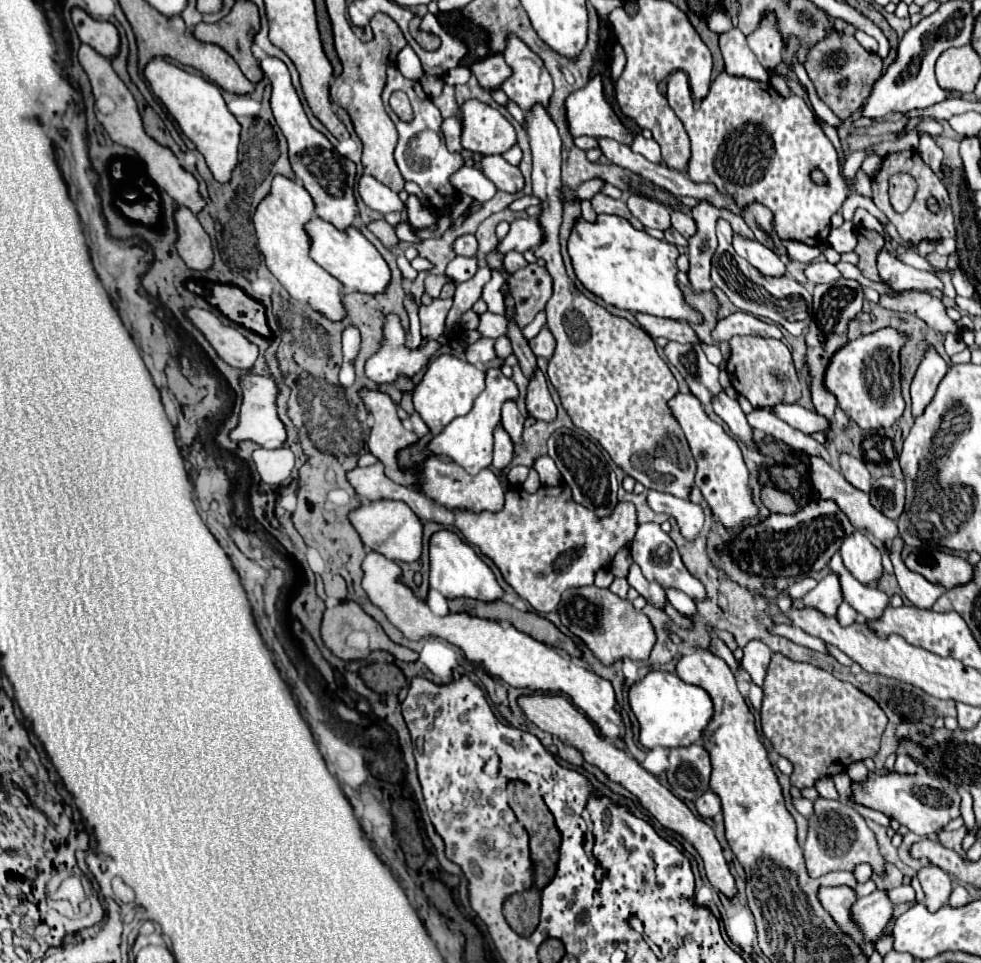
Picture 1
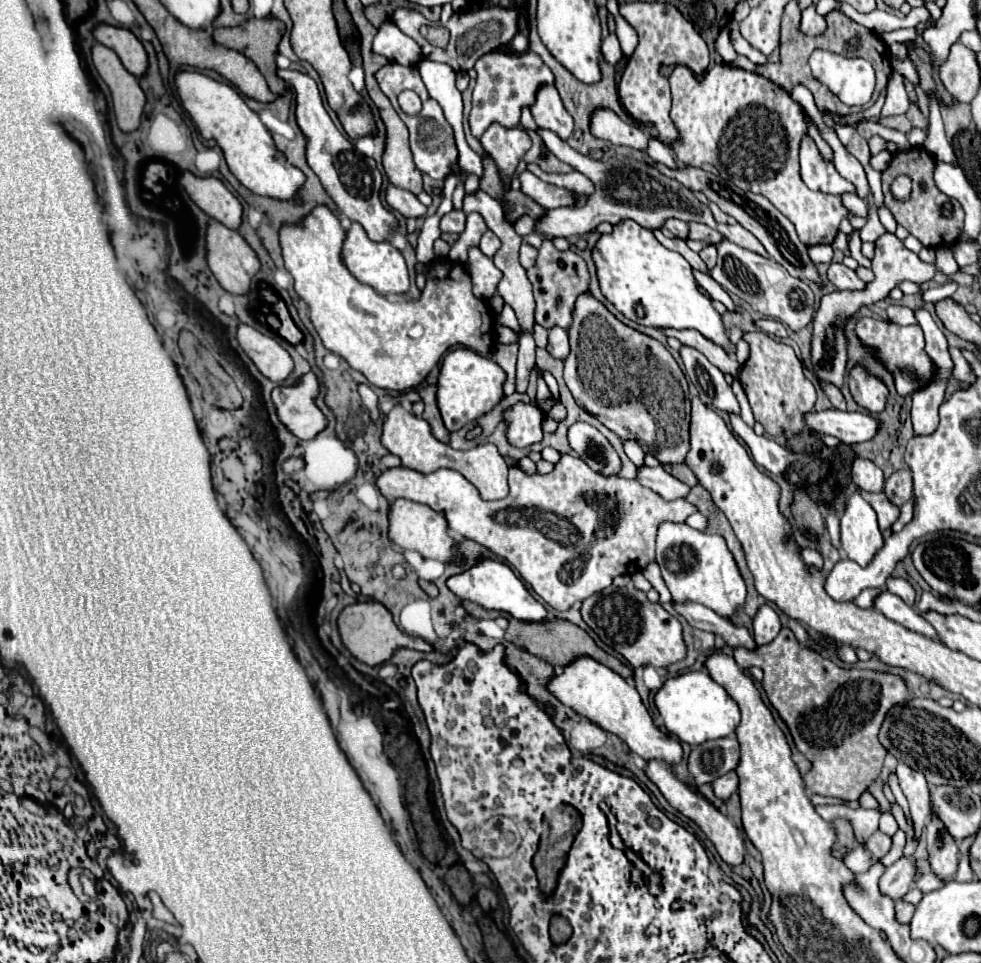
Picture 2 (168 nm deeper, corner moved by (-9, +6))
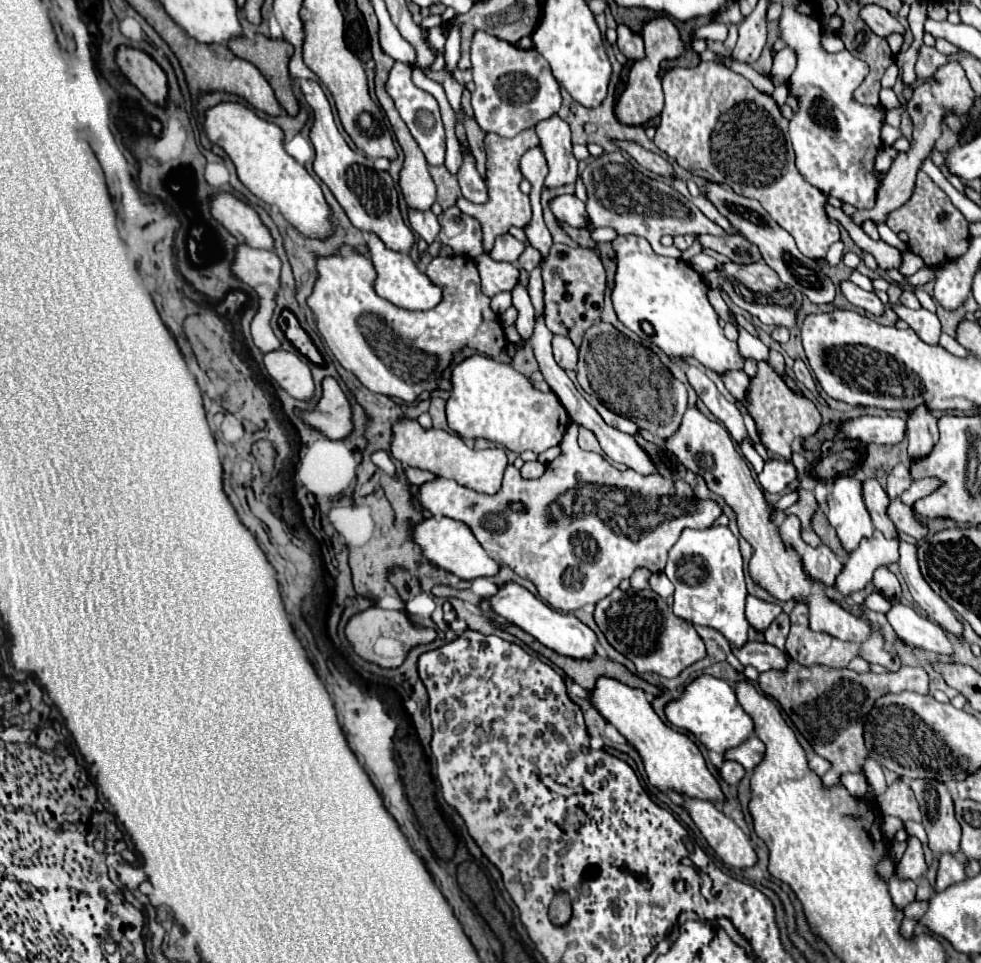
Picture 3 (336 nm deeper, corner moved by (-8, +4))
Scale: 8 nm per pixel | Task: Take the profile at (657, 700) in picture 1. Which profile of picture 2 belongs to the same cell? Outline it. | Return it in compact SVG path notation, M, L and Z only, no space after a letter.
M688 671L678 677L666 679L666 683L654 695L654 705L668 733L688 745L700 745L710 739L726 737L734 733L736 725L740 723L740 709L736 701L704 671Z

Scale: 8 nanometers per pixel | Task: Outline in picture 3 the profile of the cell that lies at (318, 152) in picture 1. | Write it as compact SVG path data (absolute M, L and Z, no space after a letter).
M311 81L311 87L313 87L313 93L305 95L305 99L315 113L313 129L311 129L311 141L313 141L313 147L317 153L315 163L313 163L315 173L331 189L331 193L335 195L335 199L345 209L347 217L351 219L351 223L357 229L375 233L377 237L381 237L381 241L391 251L409 253L411 247L415 245L415 235L403 221L395 181L391 179L391 175L387 171L377 171L373 159L363 155L361 151L353 151L347 145L347 141L343 139L343 135L339 133L339 129L335 125L331 105L329 105L323 89L313 81Z

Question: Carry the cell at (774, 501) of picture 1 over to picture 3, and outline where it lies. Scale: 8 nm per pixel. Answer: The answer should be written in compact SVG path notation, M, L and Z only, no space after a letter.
M817 509L817 513L815 513L815 517L813 517L813 531L821 537L821 541L825 543L825 545L829 545L831 547L831 551L835 551L835 555L845 563L847 561L847 551L843 551L843 545L839 543L839 537L837 537L837 533L835 533L835 529L827 523L827 517L825 517L825 513L821 511L821 509Z

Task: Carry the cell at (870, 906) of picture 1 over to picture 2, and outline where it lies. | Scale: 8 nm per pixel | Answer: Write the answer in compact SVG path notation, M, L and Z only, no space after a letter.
M902 857L892 867L888 867L880 879L880 891L886 897L892 897L892 901L902 901L902 897L912 889L914 885L914 859Z

